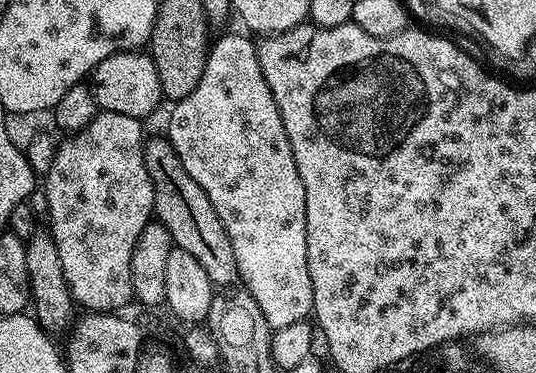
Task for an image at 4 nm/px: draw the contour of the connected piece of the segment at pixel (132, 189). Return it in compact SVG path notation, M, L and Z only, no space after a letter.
M100 112L97 113L97 116L94 120L90 120L90 124L86 126L84 130L77 131L73 136L68 136L68 138L59 143L56 147L56 158L53 160L53 166L47 172L46 177L43 179L42 182L42 190L44 186L44 198L48 201L48 218L52 221L52 228L50 228L50 235L53 241L56 242L58 248L58 255L59 259L62 260L62 271L65 272L65 280L69 286L69 292L72 294L72 297L75 299L77 303L83 308L85 311L88 312L120 312L123 311L123 306L127 304L129 301L130 303L133 301L134 295L132 292L132 277L130 276L130 260L134 256L134 244L138 244L138 236L142 236L142 228L146 228L146 224L148 222L153 221L154 218L154 211L152 205L154 204L154 188L150 184L150 172L146 172L146 164L144 163L144 144L146 141L146 133L144 134L144 130L142 127L141 119L139 118L131 118L130 116L122 116L118 112Z

